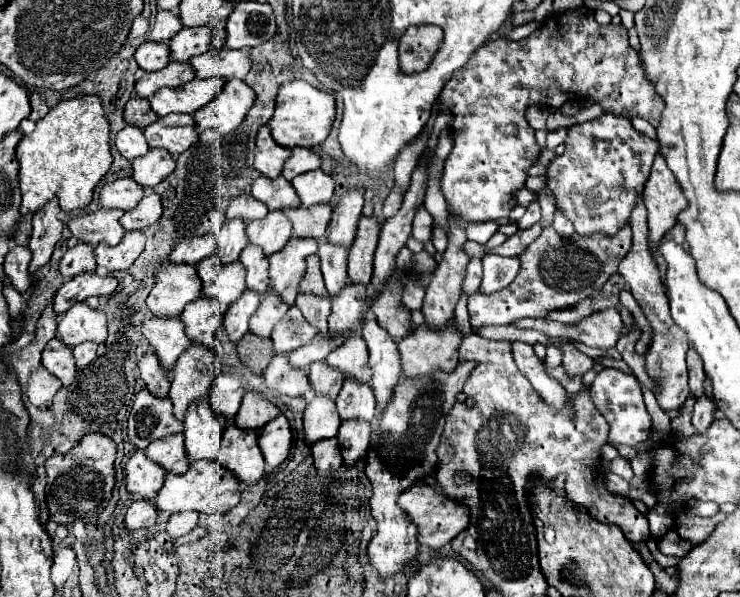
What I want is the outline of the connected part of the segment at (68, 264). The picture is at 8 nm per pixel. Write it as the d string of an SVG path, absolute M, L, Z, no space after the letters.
M75 244L73 248L69 248L65 252L65 256L59 260L59 272L65 278L73 278L77 274L83 272L91 272L95 270L95 254L93 254L93 246L89 244Z

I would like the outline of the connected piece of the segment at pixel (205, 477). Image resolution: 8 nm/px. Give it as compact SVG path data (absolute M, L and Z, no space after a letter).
M215 458L215 460L199 460L191 464L189 472L185 474L169 472L163 488L155 498L155 506L163 516L171 516L187 510L197 510L203 514L225 514L233 506L237 506L239 498L241 498L241 482L233 476L233 472L229 472L229 468L221 466L221 462Z

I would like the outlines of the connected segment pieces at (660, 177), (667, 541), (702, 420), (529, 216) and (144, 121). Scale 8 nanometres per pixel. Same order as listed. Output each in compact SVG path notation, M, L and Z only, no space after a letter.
M659 154L653 162L651 176L645 182L643 204L647 208L649 222L649 242L657 244L667 230L677 224L677 214L687 206L687 200L675 180L671 176L665 158Z
M669 530L661 540L659 540L659 550L667 556L675 556L675 558L685 558L685 554L691 550L691 542L679 538L679 534L675 530Z
M707 394L695 398L693 426L697 432L703 432L705 428L709 428L709 424L713 422L713 410L715 410L715 402Z
M533 202L533 204L527 208L525 216L519 220L519 228L529 228L529 226L537 224L537 222L539 222L539 218L541 218L541 210L539 210L539 204L537 204L537 202Z
M135 98L125 104L125 122L131 126L145 128L147 124L157 122L157 114L151 110L147 98Z

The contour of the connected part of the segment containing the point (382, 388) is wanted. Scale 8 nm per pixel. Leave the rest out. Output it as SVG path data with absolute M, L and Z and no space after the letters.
M371 312L363 322L361 330L369 348L369 366L373 370L371 384L377 398L377 412L383 412L383 406L389 402L389 396L393 392L393 386L403 374L399 348L397 342L389 336L389 332L385 332L377 324L377 318Z

